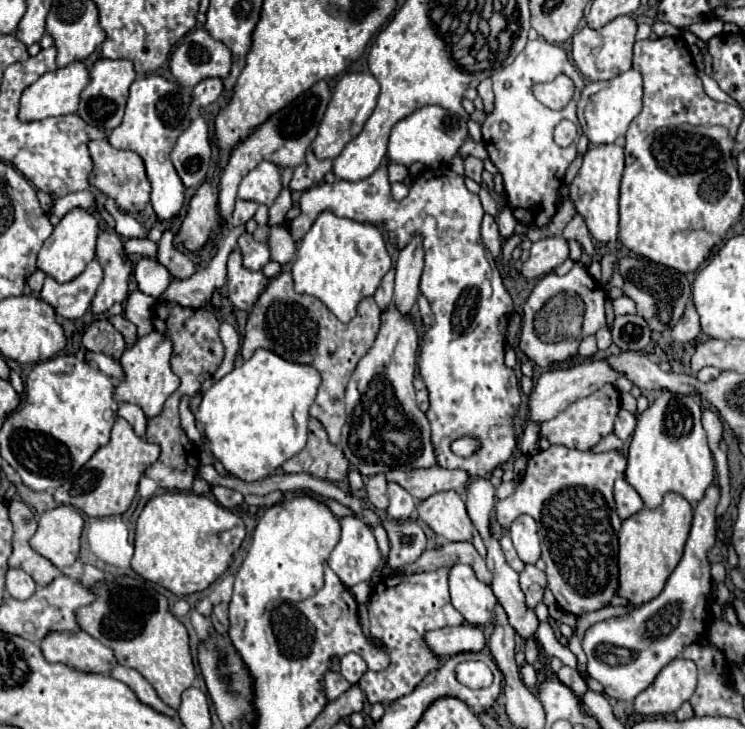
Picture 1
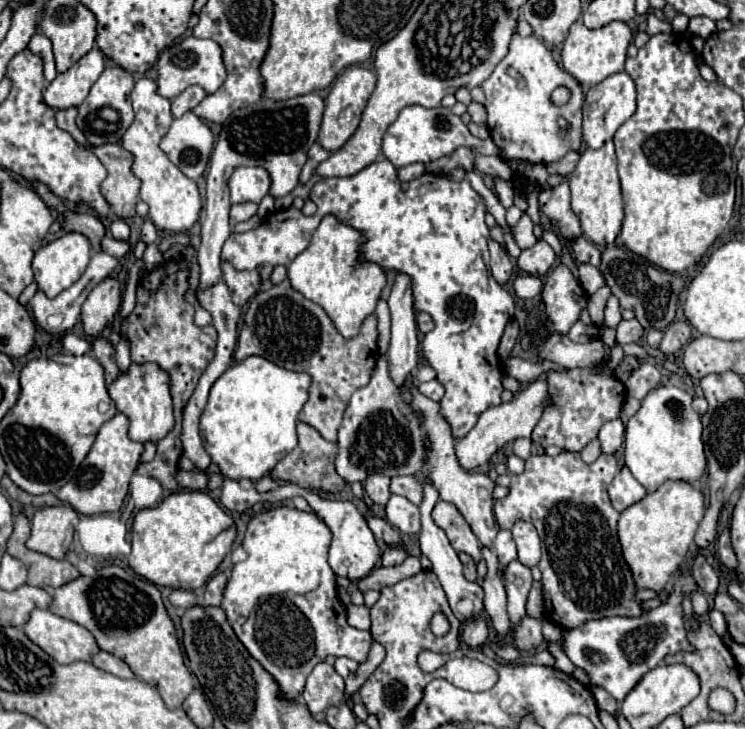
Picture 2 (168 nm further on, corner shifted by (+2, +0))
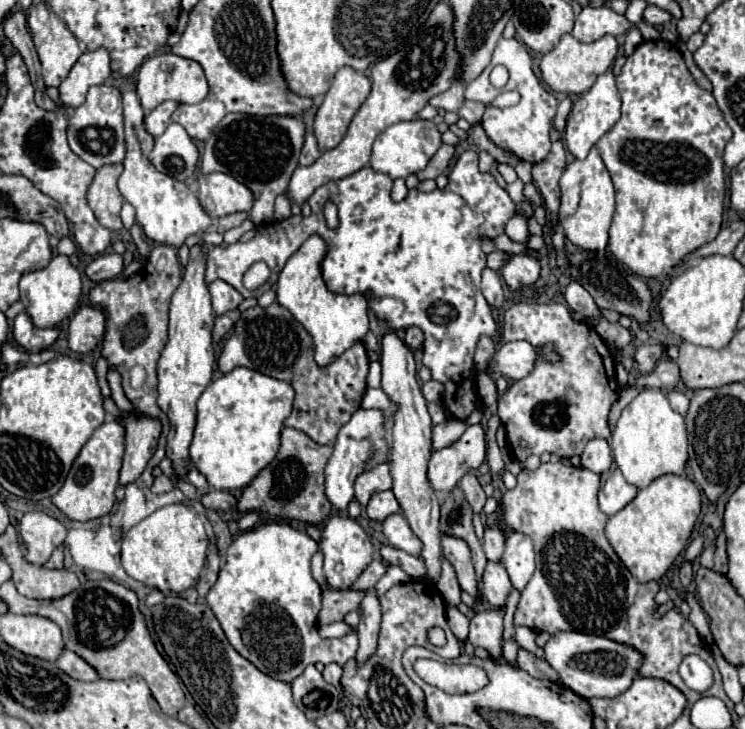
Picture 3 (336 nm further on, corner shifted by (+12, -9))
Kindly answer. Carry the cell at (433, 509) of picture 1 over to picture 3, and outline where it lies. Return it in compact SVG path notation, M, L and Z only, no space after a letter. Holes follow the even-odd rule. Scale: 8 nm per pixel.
M444 533L442 535L442 555L454 565L462 591L468 591L472 597L476 597L478 583L476 583L472 559L470 559L470 549L464 543L464 539L458 539L458 537Z

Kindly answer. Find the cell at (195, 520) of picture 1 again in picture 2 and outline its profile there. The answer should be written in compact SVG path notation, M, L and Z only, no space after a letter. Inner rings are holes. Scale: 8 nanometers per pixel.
M174 492L160 506L140 510L132 524L130 568L142 578L168 588L196 590L214 574L236 538L234 520L210 498L208 492Z

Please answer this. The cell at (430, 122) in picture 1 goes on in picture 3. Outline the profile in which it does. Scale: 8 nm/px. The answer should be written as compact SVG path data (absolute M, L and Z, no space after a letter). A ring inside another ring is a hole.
M412 119L412 121L400 121L390 125L388 129L384 129L372 147L372 157L370 157L370 167L374 171L386 173L392 179L398 177L408 177L412 173L422 171L428 161L436 155L436 151L442 145L442 133L438 131L438 127L432 121L426 119Z

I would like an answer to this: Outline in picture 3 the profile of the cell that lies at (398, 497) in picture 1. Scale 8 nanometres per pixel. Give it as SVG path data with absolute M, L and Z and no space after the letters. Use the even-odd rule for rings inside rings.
M402 513L388 515L382 521L382 533L392 547L402 549L402 551L416 555L416 557L420 555L420 539L412 533L412 529L410 529L410 525Z

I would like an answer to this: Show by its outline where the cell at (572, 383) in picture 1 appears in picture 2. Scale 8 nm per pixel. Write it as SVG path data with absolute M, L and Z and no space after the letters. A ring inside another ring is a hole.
M538 378L528 388L518 392L512 402L500 404L500 406L494 406L494 408L488 408L486 412L482 412L476 426L464 438L454 440L456 458L458 458L460 466L464 470L472 472L478 466L486 464L496 454L496 450L502 448L506 442L516 440L516 438L530 438L534 426L538 424L538 420L540 420L540 416L544 412L546 402L548 402L548 386L546 386L544 378Z

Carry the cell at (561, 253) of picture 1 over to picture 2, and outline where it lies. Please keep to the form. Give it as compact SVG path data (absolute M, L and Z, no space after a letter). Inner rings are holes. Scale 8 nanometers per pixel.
M538 240L536 246L522 250L522 254L518 256L518 268L532 276L544 276L552 268L554 260L554 250L544 240Z

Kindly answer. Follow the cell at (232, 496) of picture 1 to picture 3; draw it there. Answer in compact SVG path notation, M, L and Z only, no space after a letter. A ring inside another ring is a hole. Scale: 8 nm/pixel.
M334 515L326 519L320 537L320 551L324 555L324 575L332 589L350 589L352 583L372 561L372 543L368 535L354 519L342 515Z

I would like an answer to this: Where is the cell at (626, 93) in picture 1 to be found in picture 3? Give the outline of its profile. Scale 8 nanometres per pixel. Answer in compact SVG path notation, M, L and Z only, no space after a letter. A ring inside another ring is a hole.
M606 71L596 79L592 89L586 91L584 95L580 95L578 101L572 105L572 111L570 111L568 123L566 123L566 131L564 131L568 151L576 159L586 159L592 145L596 145L596 141L618 123L618 119L620 119L620 95L618 95L612 71Z

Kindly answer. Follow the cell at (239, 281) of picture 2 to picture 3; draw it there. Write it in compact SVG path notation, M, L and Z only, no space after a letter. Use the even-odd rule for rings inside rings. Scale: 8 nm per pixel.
M216 279L208 285L210 289L210 295L212 295L212 307L214 307L214 313L216 315L222 315L226 311L232 311L236 309L240 303L242 303L242 295L228 283Z

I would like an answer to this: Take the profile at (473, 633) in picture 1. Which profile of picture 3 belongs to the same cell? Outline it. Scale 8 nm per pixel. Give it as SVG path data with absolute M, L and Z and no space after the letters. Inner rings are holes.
M502 609L480 611L470 619L468 641L474 647L484 647L492 657L502 655Z

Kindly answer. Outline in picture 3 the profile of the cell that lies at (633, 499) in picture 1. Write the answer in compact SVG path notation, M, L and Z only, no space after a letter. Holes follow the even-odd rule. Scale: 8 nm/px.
M616 469L604 483L604 487L598 493L598 501L600 501L600 509L606 515L614 515L620 509L624 509L634 497L636 497L638 489L632 487L630 483L624 481L622 473Z

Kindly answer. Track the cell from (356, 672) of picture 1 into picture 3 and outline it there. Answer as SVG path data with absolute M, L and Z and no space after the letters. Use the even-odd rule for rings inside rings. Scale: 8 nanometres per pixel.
M330 663L330 665L326 665L326 669L322 671L322 675L324 675L326 683L338 687L340 685L340 677L342 677L342 667L336 665L336 663Z

